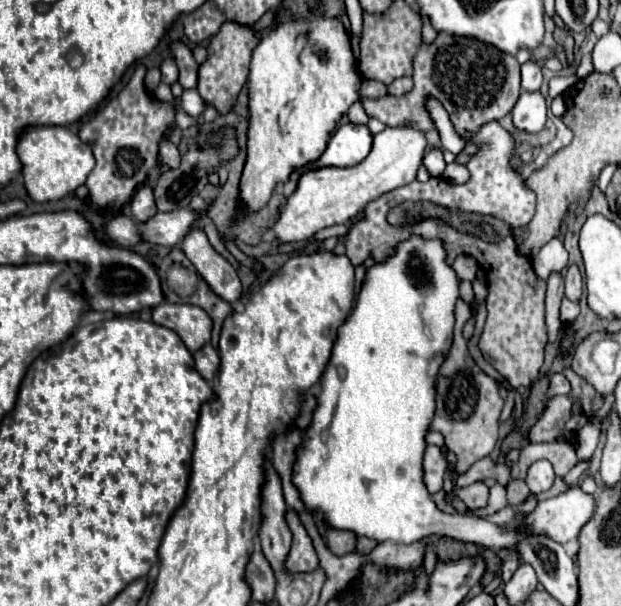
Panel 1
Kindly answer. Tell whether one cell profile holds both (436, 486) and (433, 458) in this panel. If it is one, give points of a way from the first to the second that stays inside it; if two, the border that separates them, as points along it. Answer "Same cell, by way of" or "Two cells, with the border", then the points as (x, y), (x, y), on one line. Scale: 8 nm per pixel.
Same cell, by way of (438, 476)

